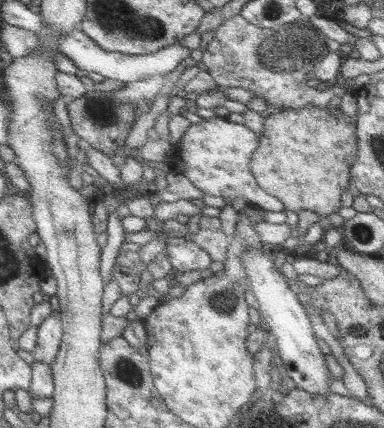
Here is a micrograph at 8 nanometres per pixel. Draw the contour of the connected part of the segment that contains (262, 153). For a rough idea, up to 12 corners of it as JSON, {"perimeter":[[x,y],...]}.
{"perimeter":[[336,107],[270,115],[253,159],[290,211],[342,207],[358,123]]}

